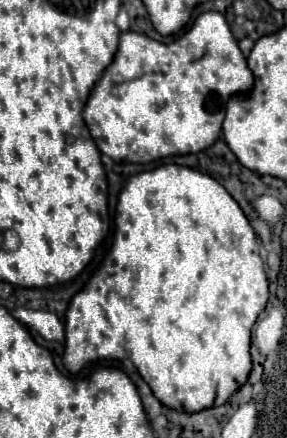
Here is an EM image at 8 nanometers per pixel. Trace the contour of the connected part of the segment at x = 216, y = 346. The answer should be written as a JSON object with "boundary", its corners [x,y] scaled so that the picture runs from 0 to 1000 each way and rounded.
{"boundary":[[[564,374],[537,388],[474,397],[446,411],[432,434],[418,438],[411,470],[404,470],[404,530],[397,553],[334,616],[334,626],[314,635],[307,653],[265,671],[237,699],[230,712],[230,785],[223,785],[223,831],[251,854],[279,854],[307,831],[328,831],[341,822],[460,822],[481,840],[502,872],[523,881],[537,904],[599,936],[634,941],[704,941],[739,927],[787,922],[808,900],[843,881],[871,849],[878,849],[878,813],[871,813],[871,753],[899,726],[899,717],[927,703],[941,662],[934,662],[934,635],[920,616],[920,598],[906,589],[906,566],[892,553],[892,530],[878,525],[871,507],[857,502],[843,475],[815,461],[815,452],[732,402],[697,397],[669,384],[613,379],[613,374]]]}

